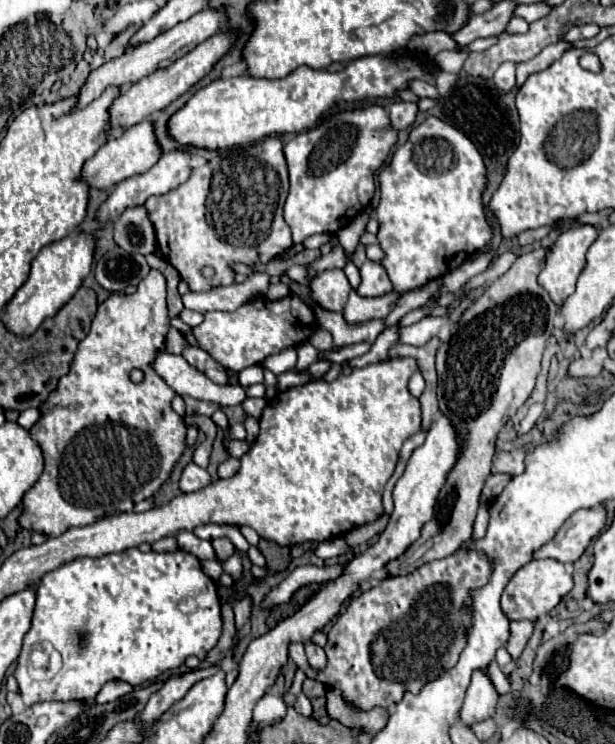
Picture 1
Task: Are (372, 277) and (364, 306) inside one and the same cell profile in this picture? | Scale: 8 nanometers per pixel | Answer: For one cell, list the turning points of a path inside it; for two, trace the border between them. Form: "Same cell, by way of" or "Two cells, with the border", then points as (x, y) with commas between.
Two cells, with the border (356, 290), (361, 296), (377, 297), (386, 295), (386, 293), (389, 293), (394, 289)

